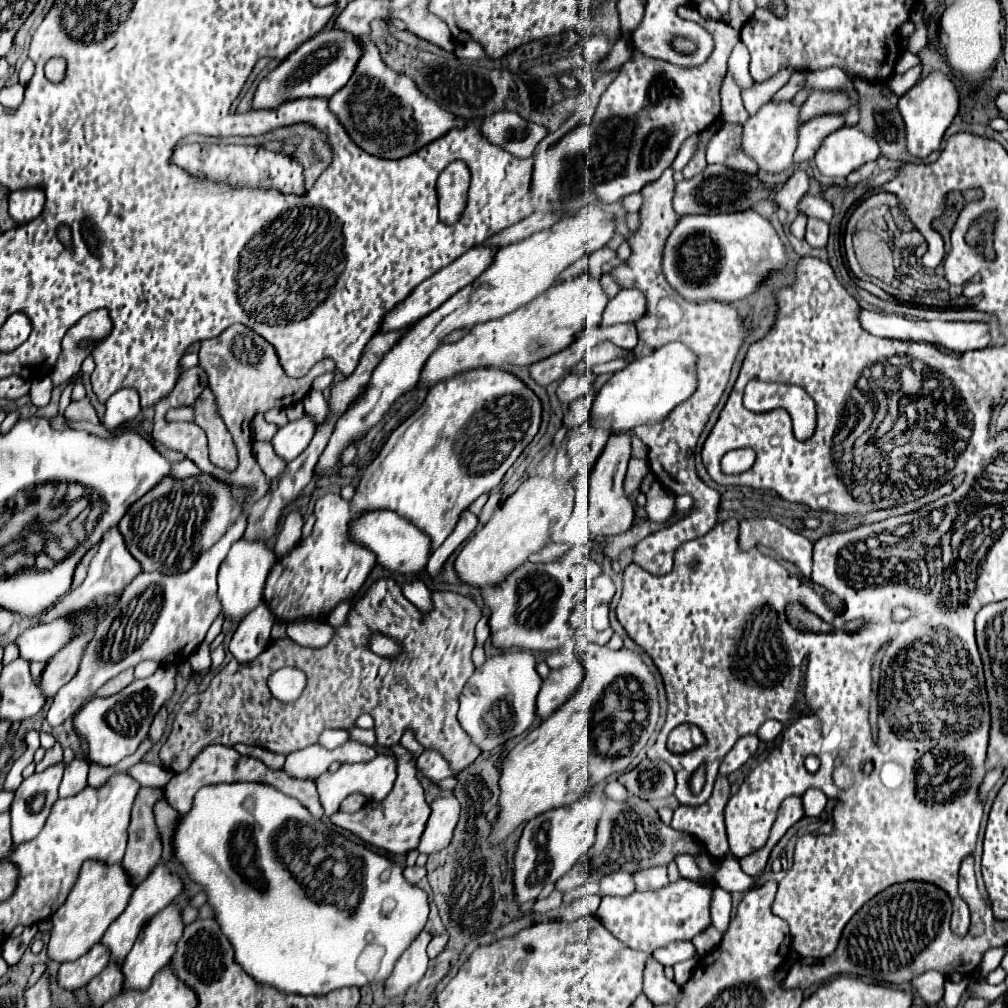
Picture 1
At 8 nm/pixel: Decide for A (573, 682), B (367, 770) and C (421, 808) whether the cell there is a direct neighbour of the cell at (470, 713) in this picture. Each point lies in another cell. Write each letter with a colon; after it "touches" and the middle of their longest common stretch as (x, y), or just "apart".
A: touches (536, 697)
B: apart
C: apart

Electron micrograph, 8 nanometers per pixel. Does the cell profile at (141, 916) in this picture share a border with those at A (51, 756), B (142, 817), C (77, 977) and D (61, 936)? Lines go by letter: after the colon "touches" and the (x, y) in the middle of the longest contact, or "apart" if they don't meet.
A: apart
B: touches (148, 875)
C: touches (106, 949)
D: touches (118, 916)

